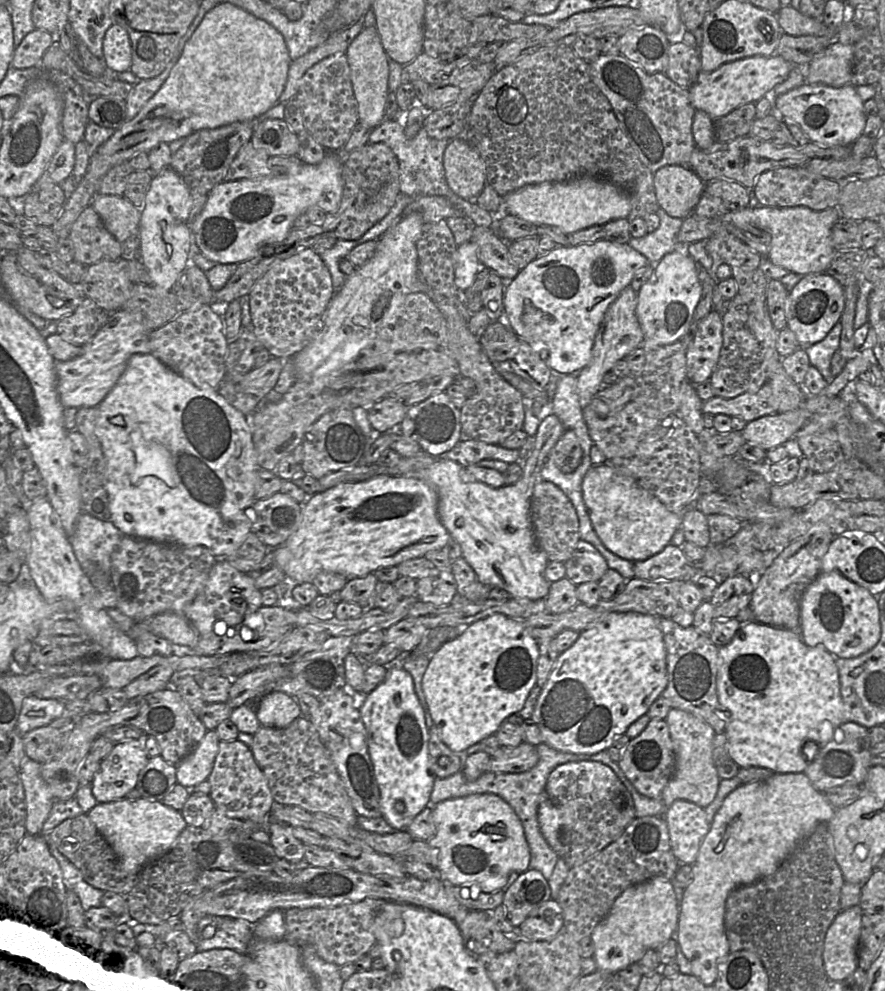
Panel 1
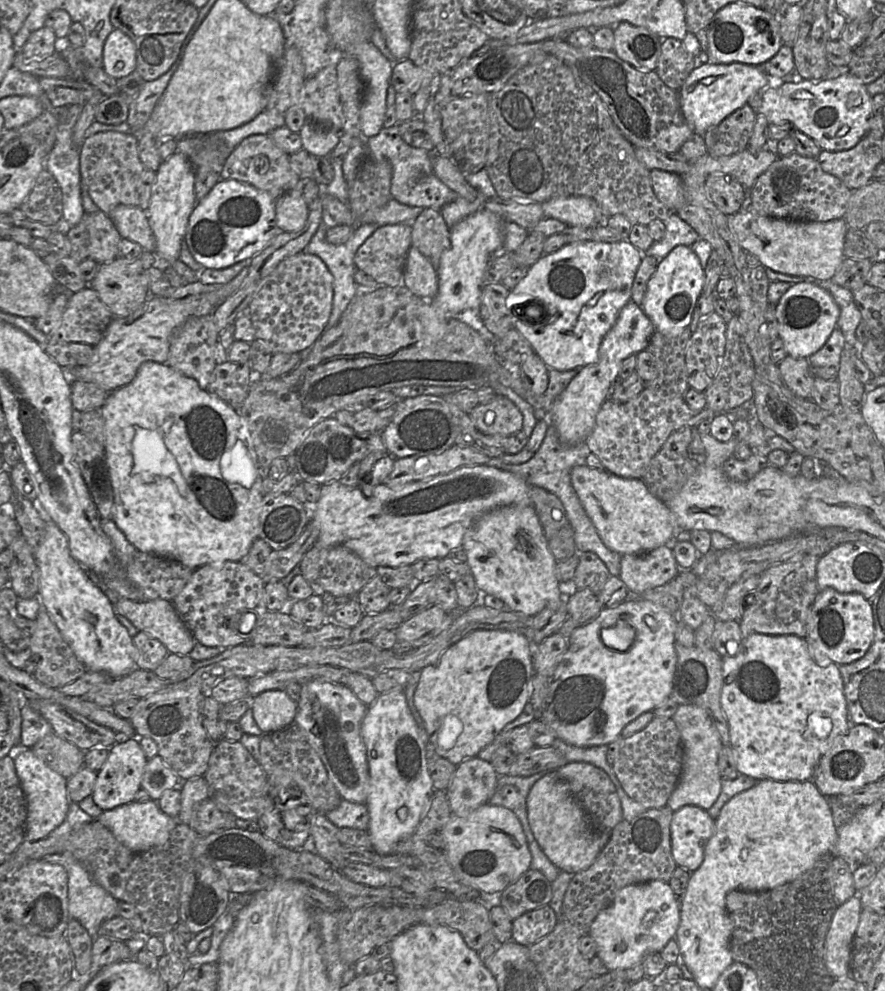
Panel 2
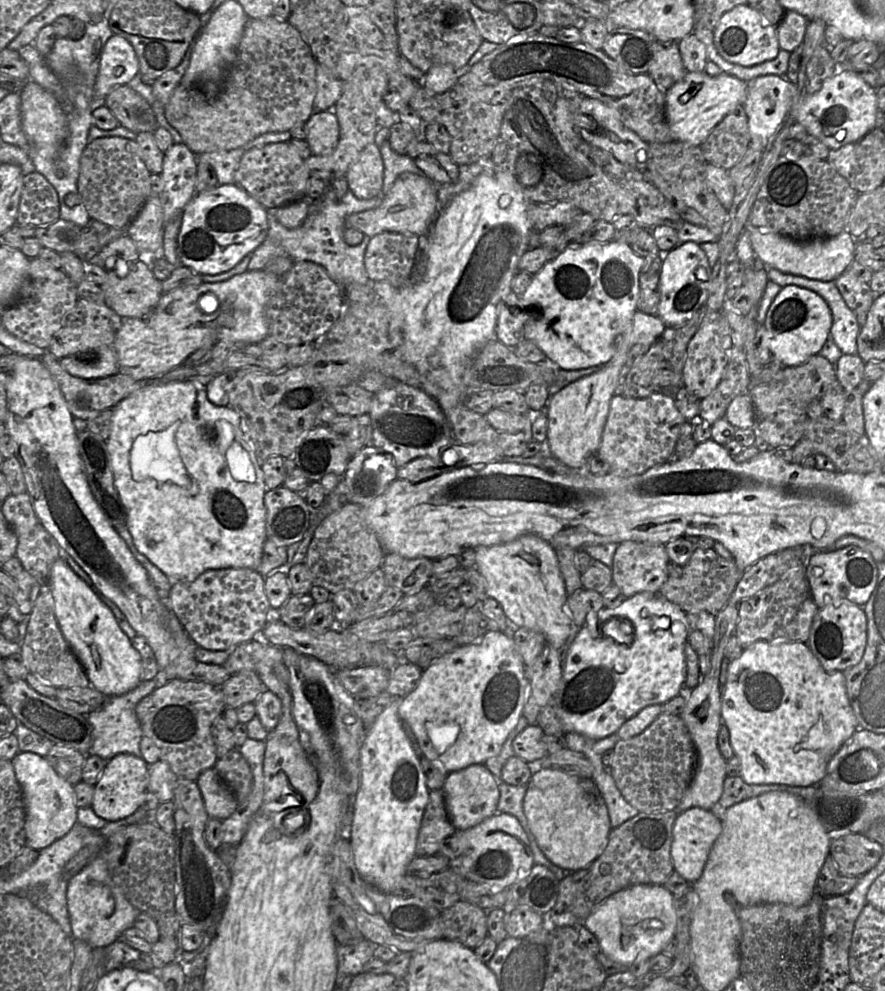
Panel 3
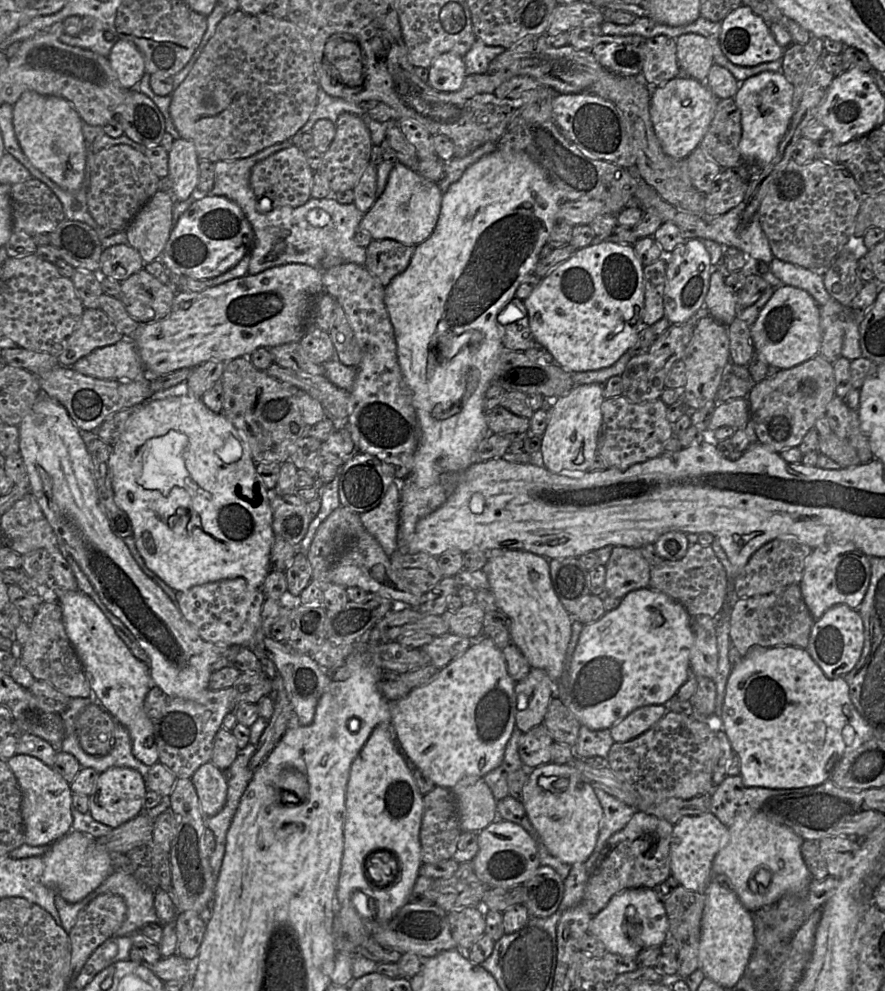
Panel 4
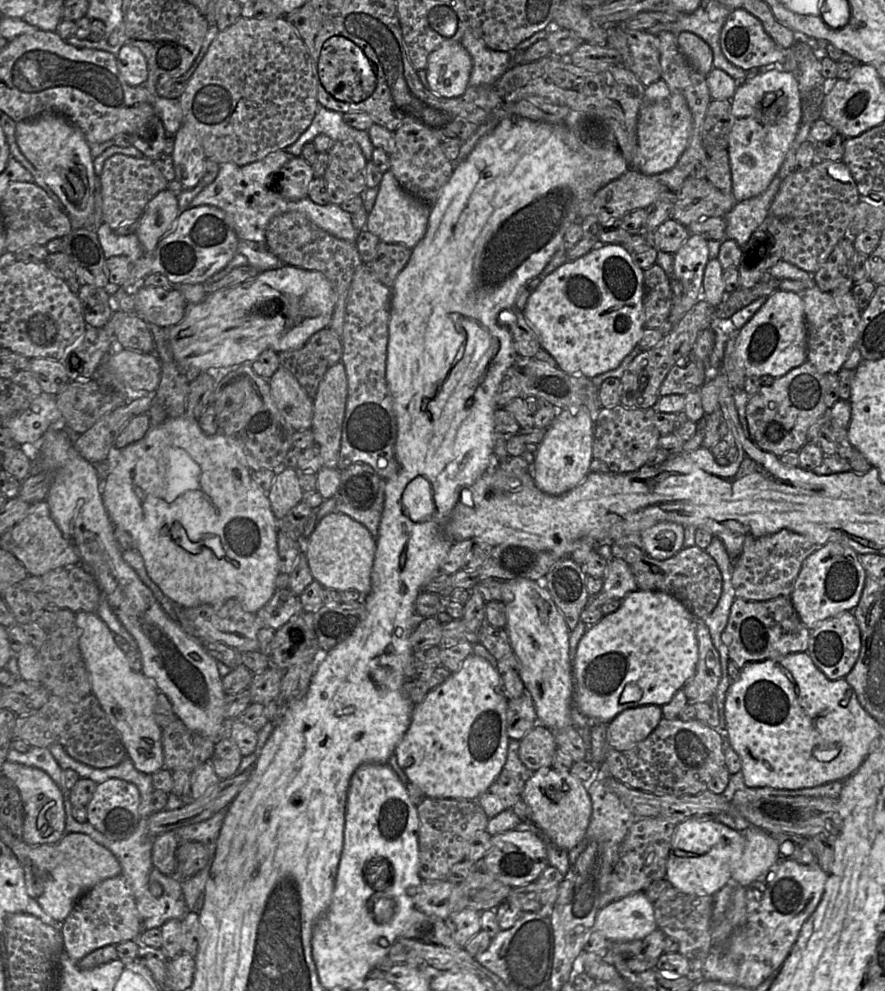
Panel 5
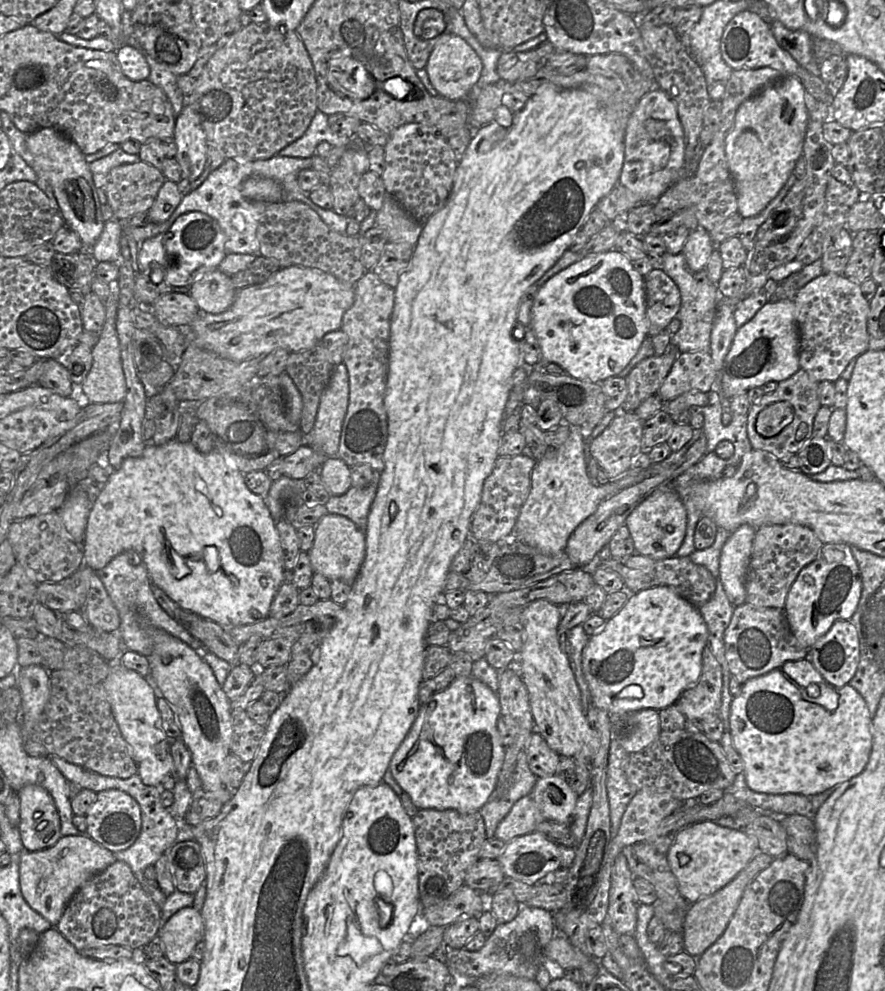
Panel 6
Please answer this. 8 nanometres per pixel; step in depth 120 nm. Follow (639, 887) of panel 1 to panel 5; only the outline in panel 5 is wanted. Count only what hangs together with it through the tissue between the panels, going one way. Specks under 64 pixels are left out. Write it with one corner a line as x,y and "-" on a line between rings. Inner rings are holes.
643,891
630,894
601,908
594,929
610,942
643,940
658,928
653,903

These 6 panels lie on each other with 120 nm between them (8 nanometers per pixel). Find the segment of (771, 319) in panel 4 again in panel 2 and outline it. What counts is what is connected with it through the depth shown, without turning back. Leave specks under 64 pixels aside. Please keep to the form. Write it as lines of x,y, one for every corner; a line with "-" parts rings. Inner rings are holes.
798,282
785,292
776,304
779,338
783,340
788,356
808,358
817,352
828,340
832,331
837,327
840,309
832,295
825,289
811,282

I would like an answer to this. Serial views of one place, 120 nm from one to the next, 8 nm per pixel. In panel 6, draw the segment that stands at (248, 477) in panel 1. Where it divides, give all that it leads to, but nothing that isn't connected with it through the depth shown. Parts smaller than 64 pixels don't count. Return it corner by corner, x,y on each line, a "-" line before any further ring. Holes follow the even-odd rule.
175,438
160,446
148,443
142,455
126,458
102,485
87,520
83,541
84,565
93,571
99,571
115,556
130,550
142,556
152,584
161,588
181,609
214,621
222,627
251,625
269,617
271,603
283,583
284,568
279,534
266,501
247,488
245,475
236,465
228,465
224,457
215,449
208,454
199,452
190,441
182,443

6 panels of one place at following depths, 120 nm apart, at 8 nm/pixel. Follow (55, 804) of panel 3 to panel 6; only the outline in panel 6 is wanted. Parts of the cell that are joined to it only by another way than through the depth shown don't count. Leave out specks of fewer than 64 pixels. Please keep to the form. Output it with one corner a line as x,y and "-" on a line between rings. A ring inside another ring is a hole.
26,785
18,791
19,834
27,851
52,847
62,837
60,818
50,794
41,786

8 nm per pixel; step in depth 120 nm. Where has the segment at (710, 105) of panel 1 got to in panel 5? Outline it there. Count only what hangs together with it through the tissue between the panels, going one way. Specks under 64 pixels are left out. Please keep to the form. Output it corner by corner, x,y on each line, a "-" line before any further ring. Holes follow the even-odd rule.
659,79
646,87
637,124
639,170
655,175
673,168
687,148
692,130
692,115
684,96

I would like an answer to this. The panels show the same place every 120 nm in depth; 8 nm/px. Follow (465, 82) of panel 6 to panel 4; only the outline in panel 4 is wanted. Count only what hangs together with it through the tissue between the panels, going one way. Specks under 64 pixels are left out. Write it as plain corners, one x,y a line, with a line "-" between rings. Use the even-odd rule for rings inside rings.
452,53
437,56
428,68
428,82
439,92
455,92
461,89
467,76
464,57

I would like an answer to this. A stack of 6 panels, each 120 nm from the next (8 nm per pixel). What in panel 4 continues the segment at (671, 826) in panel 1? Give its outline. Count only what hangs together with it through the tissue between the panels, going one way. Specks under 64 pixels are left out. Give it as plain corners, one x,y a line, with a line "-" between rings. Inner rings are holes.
710,811
701,815
682,817
673,825
670,843
671,875
686,889
705,893
713,879
713,860
728,841
729,828

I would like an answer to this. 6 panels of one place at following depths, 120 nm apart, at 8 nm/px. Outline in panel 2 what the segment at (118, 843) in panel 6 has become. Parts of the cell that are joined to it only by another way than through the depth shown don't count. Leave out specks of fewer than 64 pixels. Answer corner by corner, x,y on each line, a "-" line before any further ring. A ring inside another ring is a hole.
128,739
117,742
109,748
109,754
103,767
97,772
92,799
102,810
112,810
118,806
134,801
136,793
141,788
142,776
148,759
146,758
139,742

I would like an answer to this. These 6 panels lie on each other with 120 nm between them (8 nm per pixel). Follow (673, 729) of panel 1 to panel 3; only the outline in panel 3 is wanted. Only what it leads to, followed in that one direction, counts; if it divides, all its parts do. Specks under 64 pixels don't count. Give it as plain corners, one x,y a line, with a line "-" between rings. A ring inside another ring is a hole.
710,671
686,695
686,705
679,716
683,719
696,746
698,764
689,787
674,810
678,814
694,807
710,810
722,795
724,780
727,777
727,760
721,755
717,744
717,736
722,722
721,697
722,688
717,683
717,677
712,676

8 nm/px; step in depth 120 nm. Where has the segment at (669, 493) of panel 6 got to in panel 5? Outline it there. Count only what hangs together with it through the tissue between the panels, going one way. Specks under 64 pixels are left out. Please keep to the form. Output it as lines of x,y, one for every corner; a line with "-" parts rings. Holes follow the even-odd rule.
659,522
640,534
646,555
656,560
667,560
684,547
685,527
675,522

